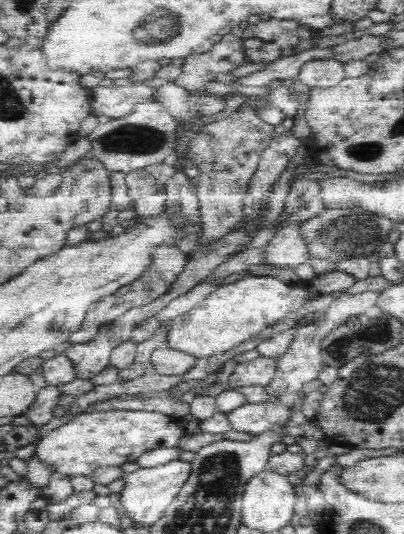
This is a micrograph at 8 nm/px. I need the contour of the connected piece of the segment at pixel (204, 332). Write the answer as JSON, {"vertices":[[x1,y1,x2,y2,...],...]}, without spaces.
{"vertices":[[246,275,233,283,218,286,203,301,163,325,168,329,168,344,173,349,196,355,198,358,222,354,261,329,279,321,285,313,299,309,307,301,305,284,283,283,271,276]]}

